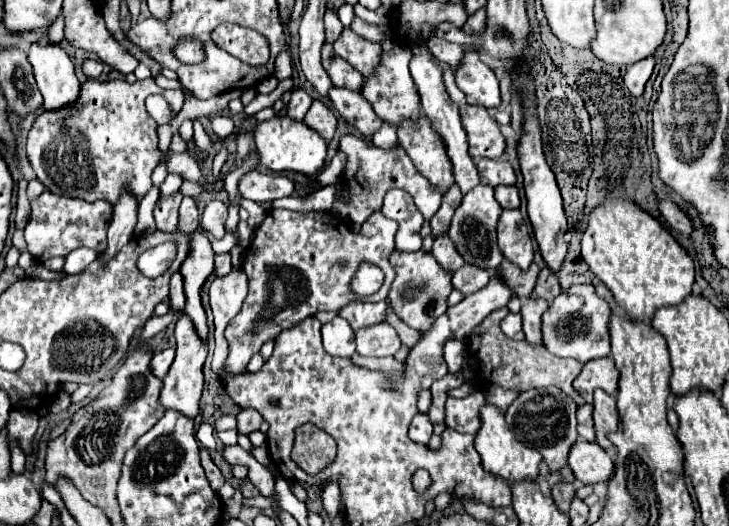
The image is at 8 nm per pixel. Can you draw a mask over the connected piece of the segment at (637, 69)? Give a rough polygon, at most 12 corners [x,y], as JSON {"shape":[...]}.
{"shape":[[652,55],[628,67],[624,83],[634,97],[654,69]]}

